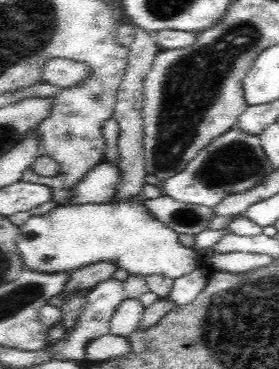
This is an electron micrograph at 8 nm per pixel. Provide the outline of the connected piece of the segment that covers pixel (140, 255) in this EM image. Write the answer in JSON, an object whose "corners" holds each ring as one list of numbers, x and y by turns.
{"corners":[[136,196,128,201,109,201,106,204,73,205,65,203,46,215,30,217,19,227,17,250,24,260,24,267,40,272,73,272,81,267,101,261,112,261,131,275,142,277,160,275,172,280,190,275,202,267,202,259,191,247,178,242,178,232,156,220,146,208,145,198]]}

